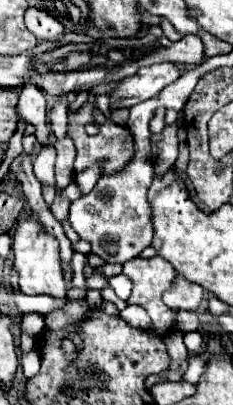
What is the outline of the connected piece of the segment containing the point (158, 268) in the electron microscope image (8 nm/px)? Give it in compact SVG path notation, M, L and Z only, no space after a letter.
M154 256L148 260L132 258L124 264L122 272L132 280L128 304L142 306L152 318L152 330L146 330L150 338L166 338L170 314L176 314L176 310L168 308L162 302L162 296L174 286L176 270L162 256Z

